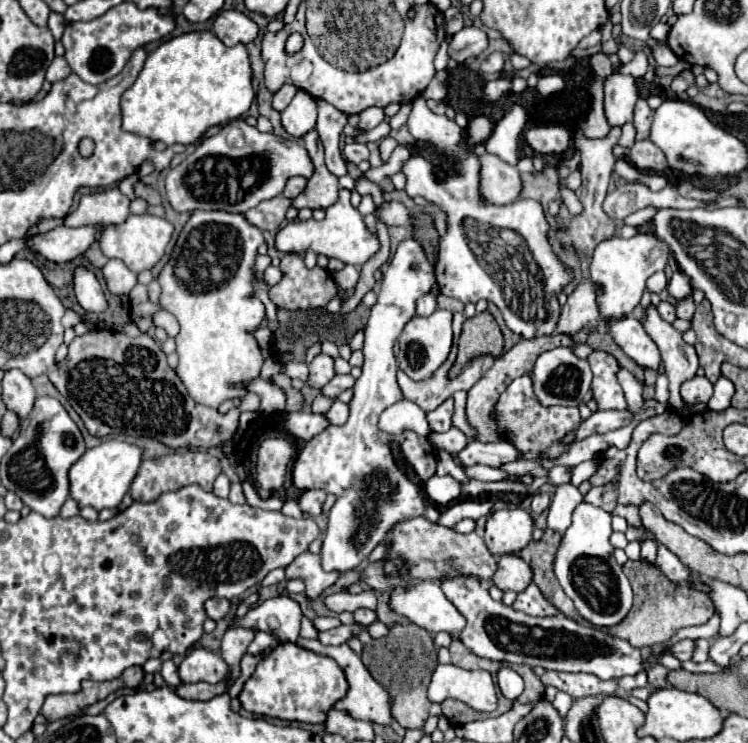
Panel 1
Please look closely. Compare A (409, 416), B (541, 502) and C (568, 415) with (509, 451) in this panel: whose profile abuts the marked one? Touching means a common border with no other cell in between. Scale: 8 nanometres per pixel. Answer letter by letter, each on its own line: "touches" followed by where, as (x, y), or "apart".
A: apart
B: apart
C: touches (518, 450)

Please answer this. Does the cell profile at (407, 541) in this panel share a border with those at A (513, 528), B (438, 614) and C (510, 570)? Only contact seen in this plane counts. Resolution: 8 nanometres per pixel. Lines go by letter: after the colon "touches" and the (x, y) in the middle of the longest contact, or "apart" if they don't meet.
A: touches (488, 548)
B: touches (426, 579)
C: touches (496, 569)

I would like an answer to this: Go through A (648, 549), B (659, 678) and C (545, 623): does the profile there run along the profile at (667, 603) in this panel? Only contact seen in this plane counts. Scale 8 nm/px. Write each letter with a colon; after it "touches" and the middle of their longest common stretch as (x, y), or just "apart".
A: touches (646, 560)
B: apart
C: touches (623, 639)

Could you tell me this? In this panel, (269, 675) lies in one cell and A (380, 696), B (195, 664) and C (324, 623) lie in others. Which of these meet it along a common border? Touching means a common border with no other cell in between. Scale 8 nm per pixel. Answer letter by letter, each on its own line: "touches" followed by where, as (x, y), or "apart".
A: touches (335, 663)
B: apart
C: apart

